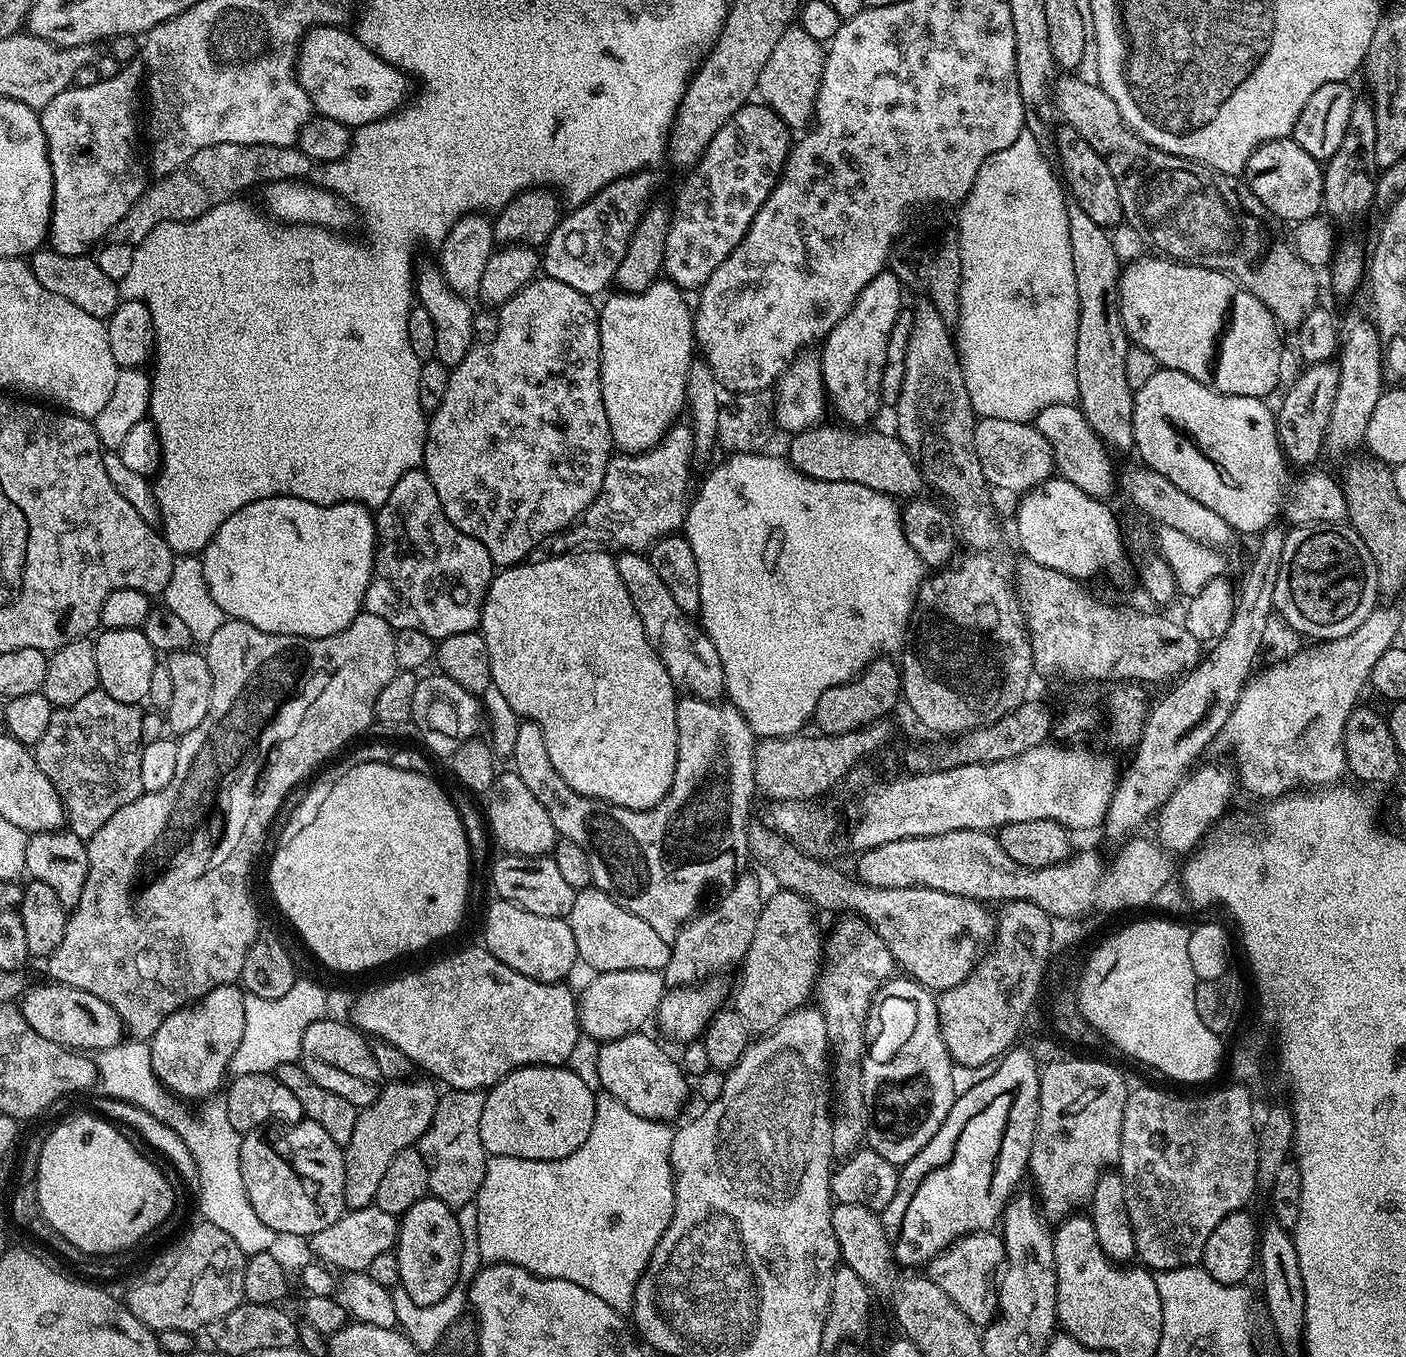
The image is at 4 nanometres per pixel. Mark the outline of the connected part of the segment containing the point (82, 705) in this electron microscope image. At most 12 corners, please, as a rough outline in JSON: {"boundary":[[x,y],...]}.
{"boundary":[[97,690],[34,746],[87,842],[144,795],[145,709]]}

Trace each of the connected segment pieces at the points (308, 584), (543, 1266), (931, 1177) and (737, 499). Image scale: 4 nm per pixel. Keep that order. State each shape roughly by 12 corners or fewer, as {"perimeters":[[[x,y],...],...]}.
{"perimeters":[[[293,496],[234,510],[202,553],[225,617],[338,634],[376,522]],[[595,1093],[561,1160],[488,1156],[484,1264],[632,1311],[674,1214],[671,1123]],[[1013,1046],[899,1169],[897,1265],[995,1229],[1036,1137],[1041,1065]],[[731,453],[682,525],[753,736],[903,645],[901,509]]]}

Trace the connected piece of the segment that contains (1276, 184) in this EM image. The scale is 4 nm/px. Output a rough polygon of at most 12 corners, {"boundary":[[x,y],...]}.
{"boundary":[[1295,140],[1252,151],[1244,176],[1273,217],[1321,211],[1324,173]]}

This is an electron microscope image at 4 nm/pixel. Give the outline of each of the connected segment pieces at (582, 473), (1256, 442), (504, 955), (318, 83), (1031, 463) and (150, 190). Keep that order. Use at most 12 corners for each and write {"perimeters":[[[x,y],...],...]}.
{"perimeters":[[[537,278],[449,371],[422,471],[493,565],[614,445],[597,305]],[[1161,367],[1134,452],[1237,533],[1284,508],[1273,409]],[[493,899],[483,947],[543,984],[578,964],[567,919]],[[344,26],[310,29],[296,80],[350,130],[405,107],[409,77]],[[977,419],[974,450],[993,489],[1023,494],[1054,472],[1028,422]],[[206,146],[108,231],[138,245],[247,188],[303,181],[299,146]]]}

